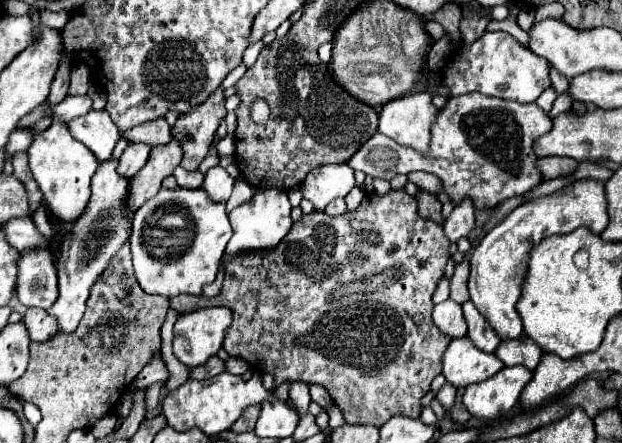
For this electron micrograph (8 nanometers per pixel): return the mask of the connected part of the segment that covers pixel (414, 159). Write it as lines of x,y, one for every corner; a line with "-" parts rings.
465,93
449,97
445,107
439,109
431,127
429,155
421,155
411,147
393,143
389,137
375,133
349,161
351,169
361,169
369,177
391,179
395,173
429,171
443,183
443,191
459,205
469,197
477,207
495,207
497,203
523,195
543,181
533,151
535,139
551,131
551,119
537,103
517,103
481,93

